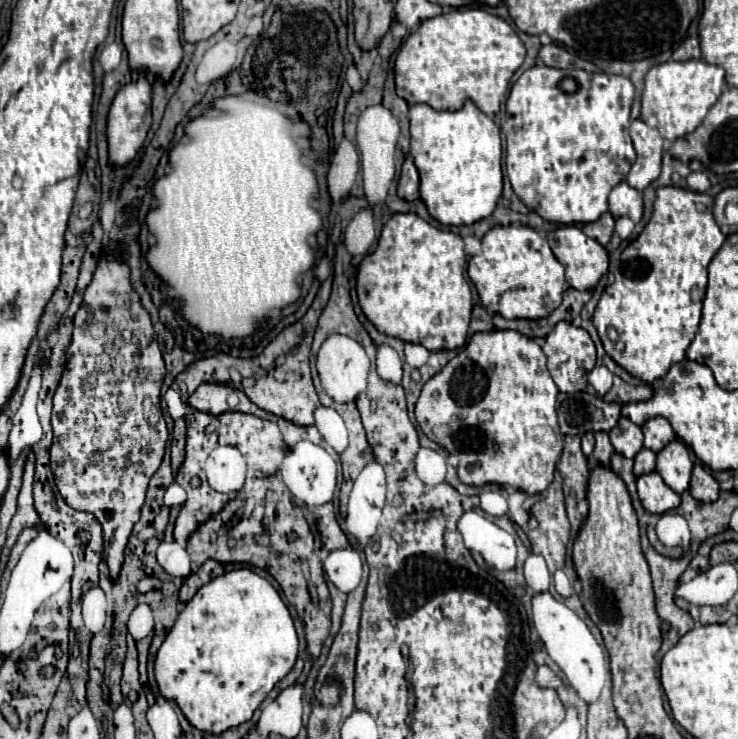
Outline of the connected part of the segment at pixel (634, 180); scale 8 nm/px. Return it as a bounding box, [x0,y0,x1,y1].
[627,120,663,190]

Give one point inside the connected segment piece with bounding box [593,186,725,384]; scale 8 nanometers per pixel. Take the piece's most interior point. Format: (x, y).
(646, 319)

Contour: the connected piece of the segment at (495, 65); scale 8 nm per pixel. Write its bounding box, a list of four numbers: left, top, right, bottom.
[395,8,525,116]

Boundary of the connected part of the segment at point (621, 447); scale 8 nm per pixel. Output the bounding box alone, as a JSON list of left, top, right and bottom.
[609,418,643,458]

